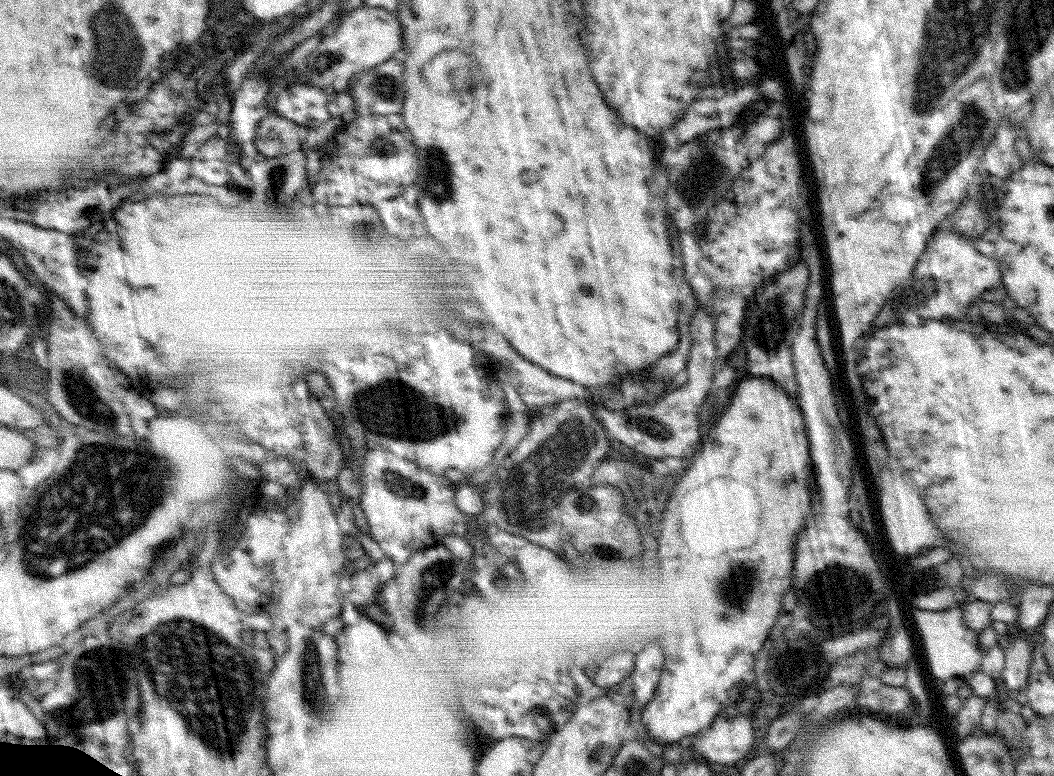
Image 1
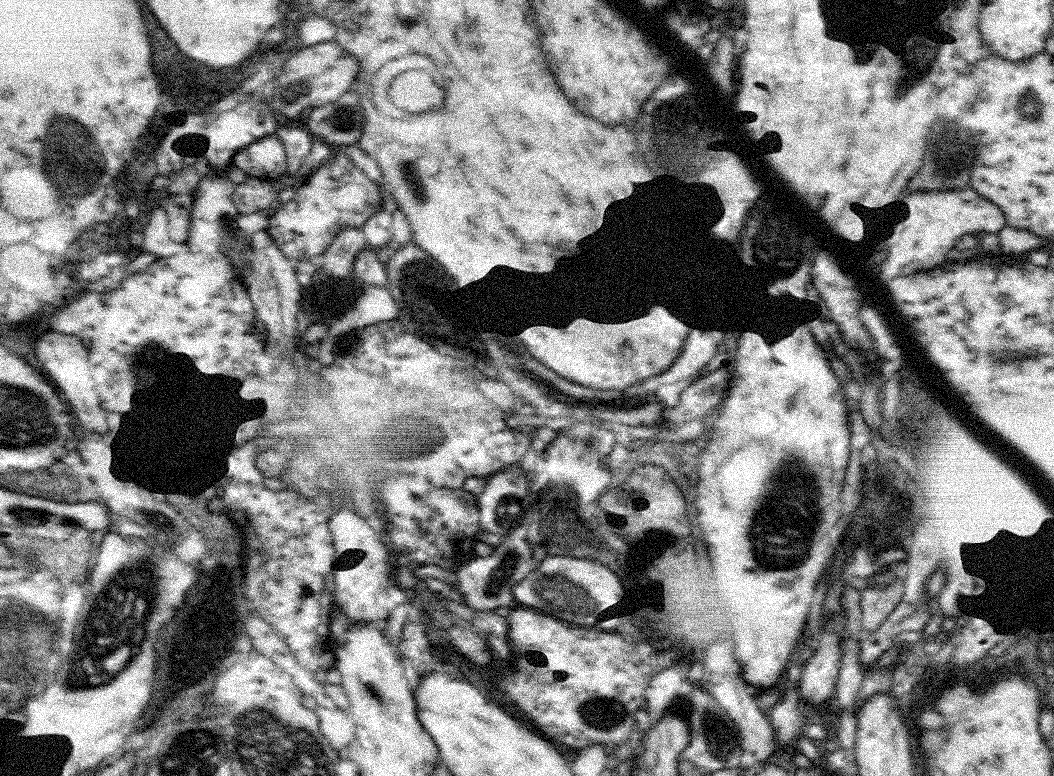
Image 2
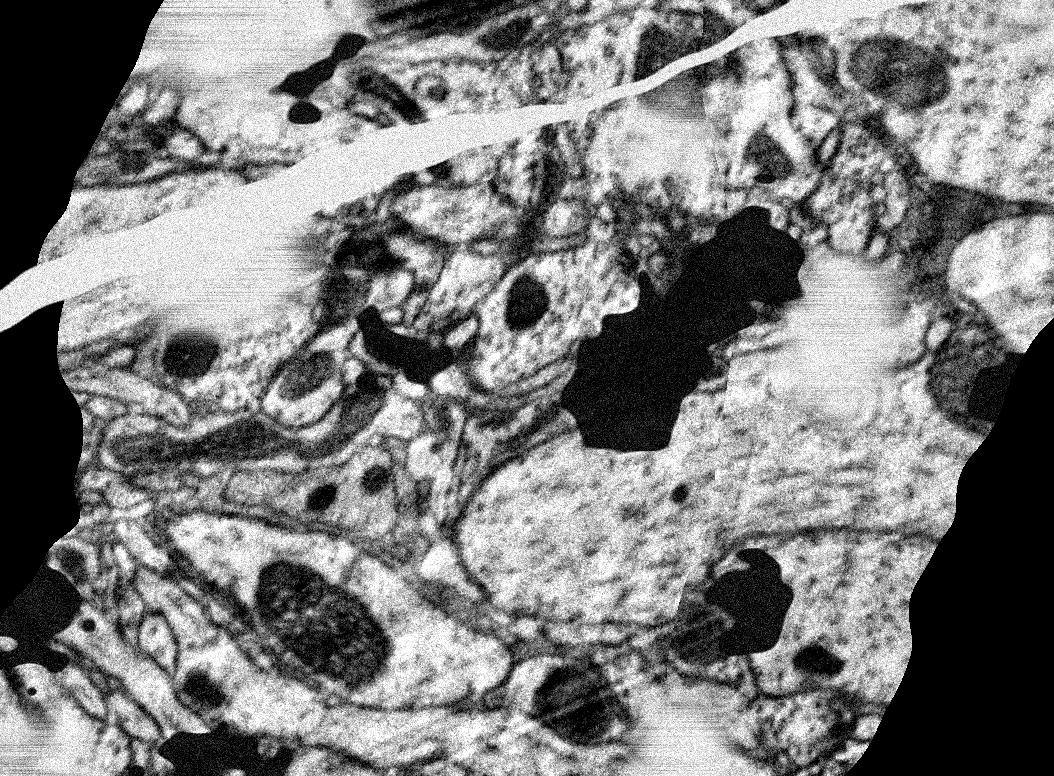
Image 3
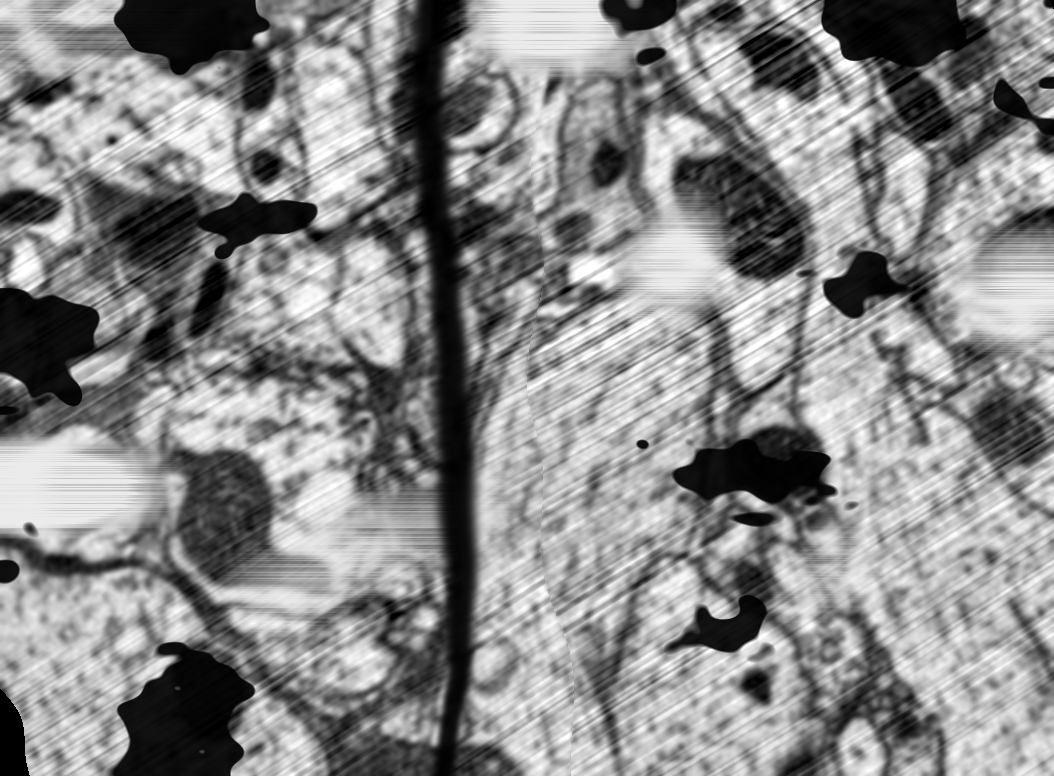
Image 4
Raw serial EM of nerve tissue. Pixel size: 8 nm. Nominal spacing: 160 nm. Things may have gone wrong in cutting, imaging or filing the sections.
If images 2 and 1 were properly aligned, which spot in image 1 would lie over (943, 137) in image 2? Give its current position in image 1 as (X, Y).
(993, 216)

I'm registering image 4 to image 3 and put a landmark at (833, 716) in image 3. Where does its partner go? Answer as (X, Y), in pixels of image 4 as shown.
(812, 714)

